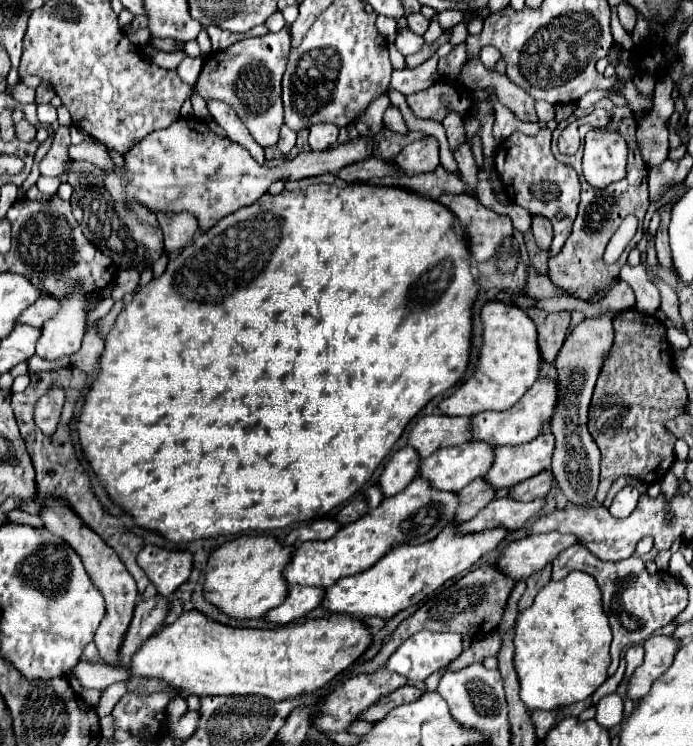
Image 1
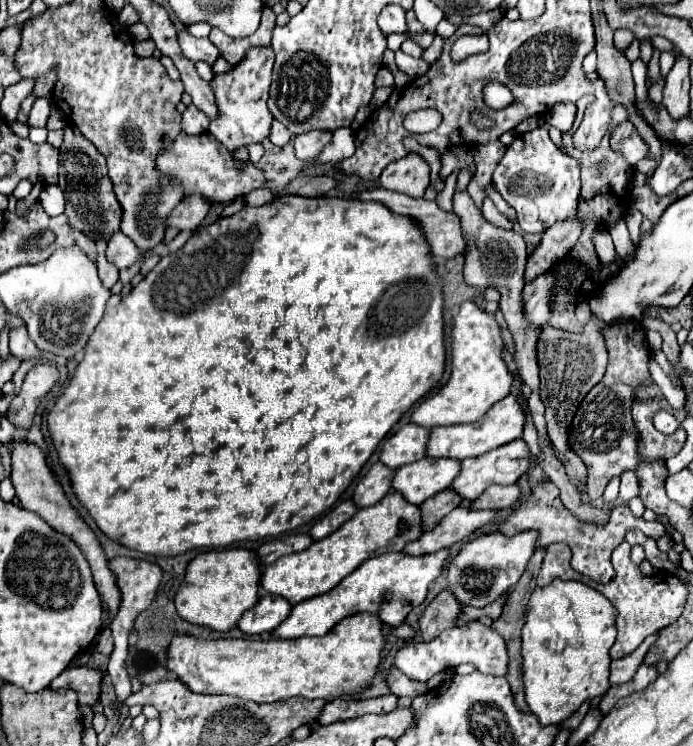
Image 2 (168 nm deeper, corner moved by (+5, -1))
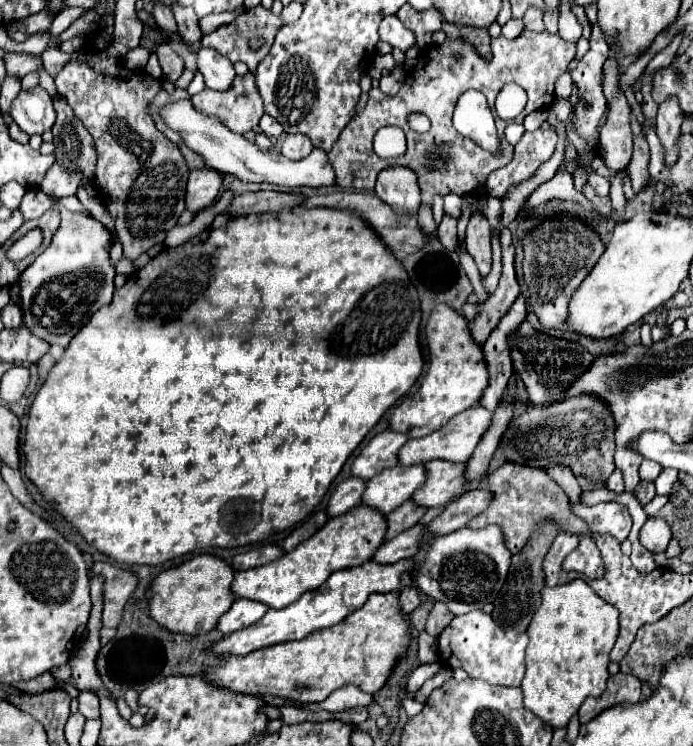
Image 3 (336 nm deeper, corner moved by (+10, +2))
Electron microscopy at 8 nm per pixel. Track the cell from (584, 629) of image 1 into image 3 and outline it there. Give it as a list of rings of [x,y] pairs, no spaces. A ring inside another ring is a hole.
[[[575,579],[563,587],[545,587],[541,597],[543,603],[533,615],[527,629],[527,671],[521,685],[525,695],[523,705],[537,717],[541,717],[547,725],[567,727],[569,719],[579,711],[581,703],[587,697],[599,697],[605,691],[605,683],[609,679],[609,653],[619,635],[619,613],[613,605],[597,597],[597,593],[593,593],[593,589],[581,579]]]

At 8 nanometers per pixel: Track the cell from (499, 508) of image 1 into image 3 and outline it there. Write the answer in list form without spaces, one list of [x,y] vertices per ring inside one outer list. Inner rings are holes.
[[[421,525],[405,529],[405,533],[399,533],[395,539],[383,541],[383,545],[379,545],[377,553],[373,553],[373,561],[383,563],[383,565],[391,565],[401,559],[411,559],[419,551],[417,539],[421,539],[421,535],[423,535]]]

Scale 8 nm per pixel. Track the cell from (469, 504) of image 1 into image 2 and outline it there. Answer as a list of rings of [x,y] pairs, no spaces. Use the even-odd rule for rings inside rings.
[[[452,490],[440,492],[438,496],[432,496],[430,500],[422,502],[422,522],[424,522],[424,530],[432,530],[438,526],[438,522],[450,514],[456,506],[462,504],[462,496],[454,494]]]

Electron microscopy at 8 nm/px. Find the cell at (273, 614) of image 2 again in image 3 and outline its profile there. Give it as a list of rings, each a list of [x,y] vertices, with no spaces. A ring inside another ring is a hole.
[[[235,599],[231,609],[219,617],[217,621],[217,629],[223,635],[229,635],[233,631],[239,631],[247,625],[253,625],[257,619],[261,619],[265,613],[269,611],[267,605],[261,605],[257,601],[249,601],[249,599]]]

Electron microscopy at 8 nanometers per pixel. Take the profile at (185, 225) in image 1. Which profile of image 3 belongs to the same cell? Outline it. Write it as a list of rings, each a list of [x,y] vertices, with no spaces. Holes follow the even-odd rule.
[[[193,169],[187,183],[187,209],[201,211],[209,207],[221,189],[223,175],[213,169]]]

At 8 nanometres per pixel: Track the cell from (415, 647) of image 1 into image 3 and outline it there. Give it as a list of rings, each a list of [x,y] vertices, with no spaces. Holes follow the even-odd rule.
[[[471,611],[453,617],[449,627],[445,627],[439,635],[439,653],[443,663],[449,663],[451,669],[465,669],[473,679],[481,679],[491,685],[503,687],[521,685],[525,675],[525,647],[527,633],[503,629],[491,619],[491,615],[483,611]]]

